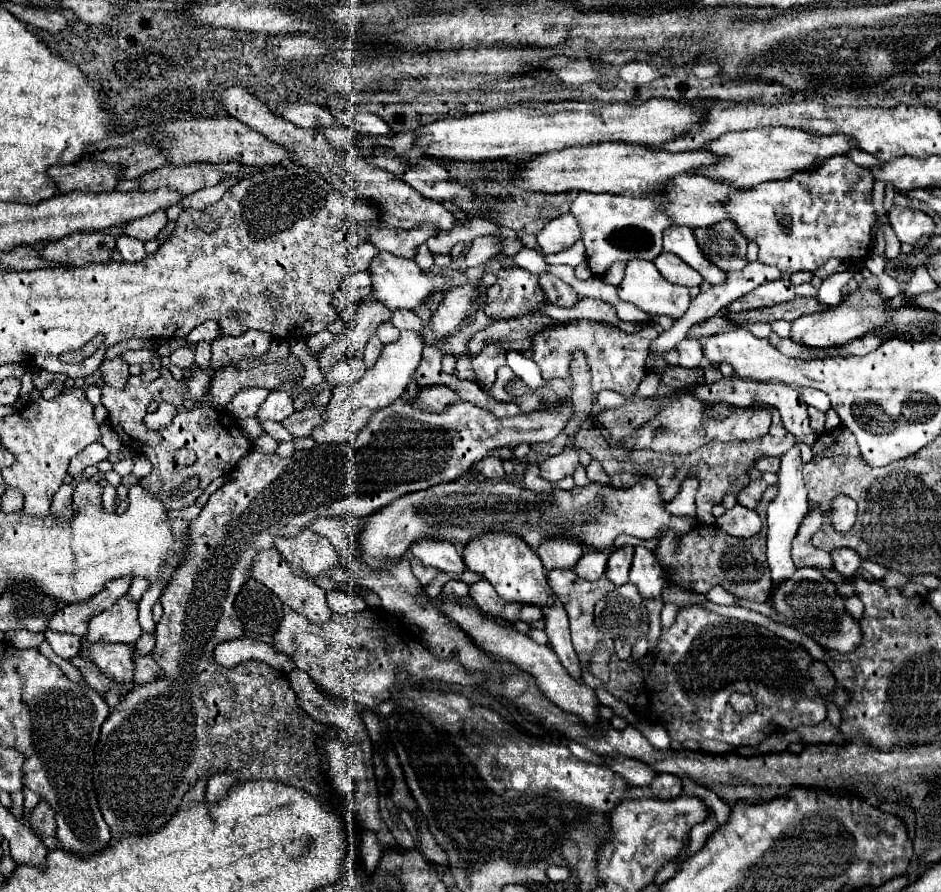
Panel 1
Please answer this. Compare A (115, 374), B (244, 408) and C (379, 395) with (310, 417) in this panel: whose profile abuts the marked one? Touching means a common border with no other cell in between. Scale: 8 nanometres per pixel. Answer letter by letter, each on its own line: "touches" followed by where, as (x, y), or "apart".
A: apart
B: apart
C: touches (320, 424)

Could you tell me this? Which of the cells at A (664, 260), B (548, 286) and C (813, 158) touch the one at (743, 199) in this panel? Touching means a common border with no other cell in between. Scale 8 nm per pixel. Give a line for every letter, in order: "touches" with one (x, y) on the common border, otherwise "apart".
A: apart
B: apart
C: touches (794, 172)

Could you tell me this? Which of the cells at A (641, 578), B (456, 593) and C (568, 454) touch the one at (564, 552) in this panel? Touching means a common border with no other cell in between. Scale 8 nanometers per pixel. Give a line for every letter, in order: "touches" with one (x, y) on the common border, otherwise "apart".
A: apart
B: apart
C: apart

